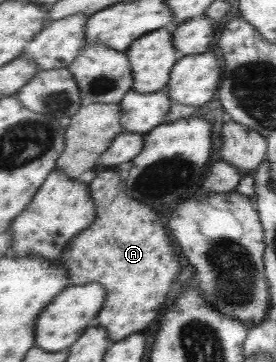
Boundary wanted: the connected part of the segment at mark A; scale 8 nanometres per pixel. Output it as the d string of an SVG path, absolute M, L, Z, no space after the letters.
M110 168L98 172L87 184L97 210L95 220L75 234L60 254L69 272L69 284L99 282L103 286L105 302L93 323L107 331L110 343L131 333L143 333L145 326L161 313L161 304L179 272L173 246L165 228L155 220L155 210L125 196L119 188L120 182L119 173Z

